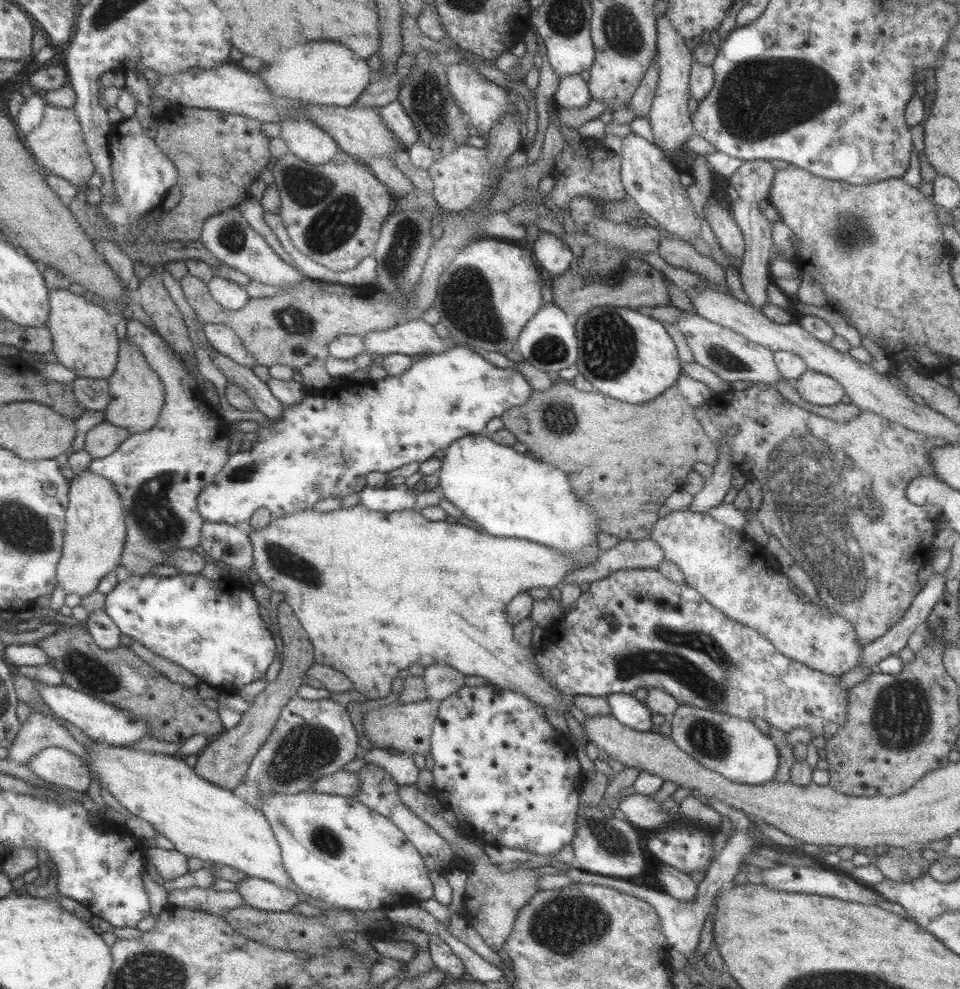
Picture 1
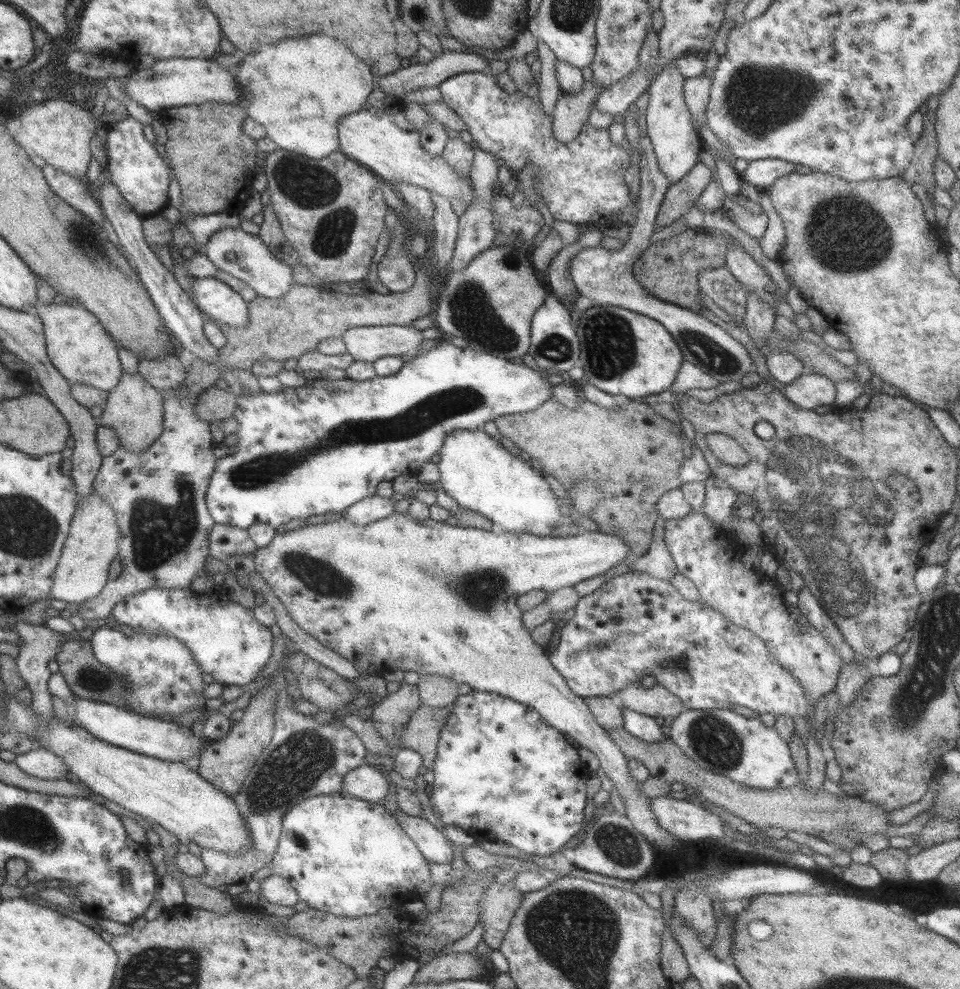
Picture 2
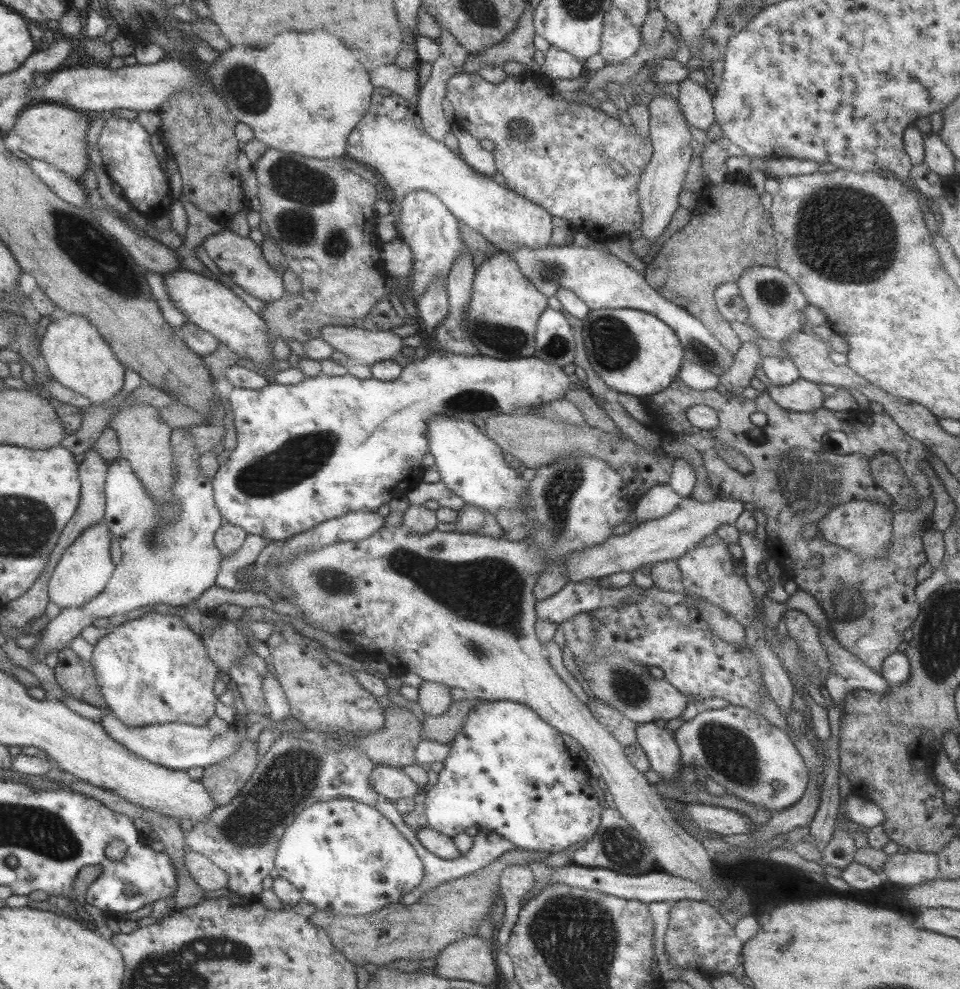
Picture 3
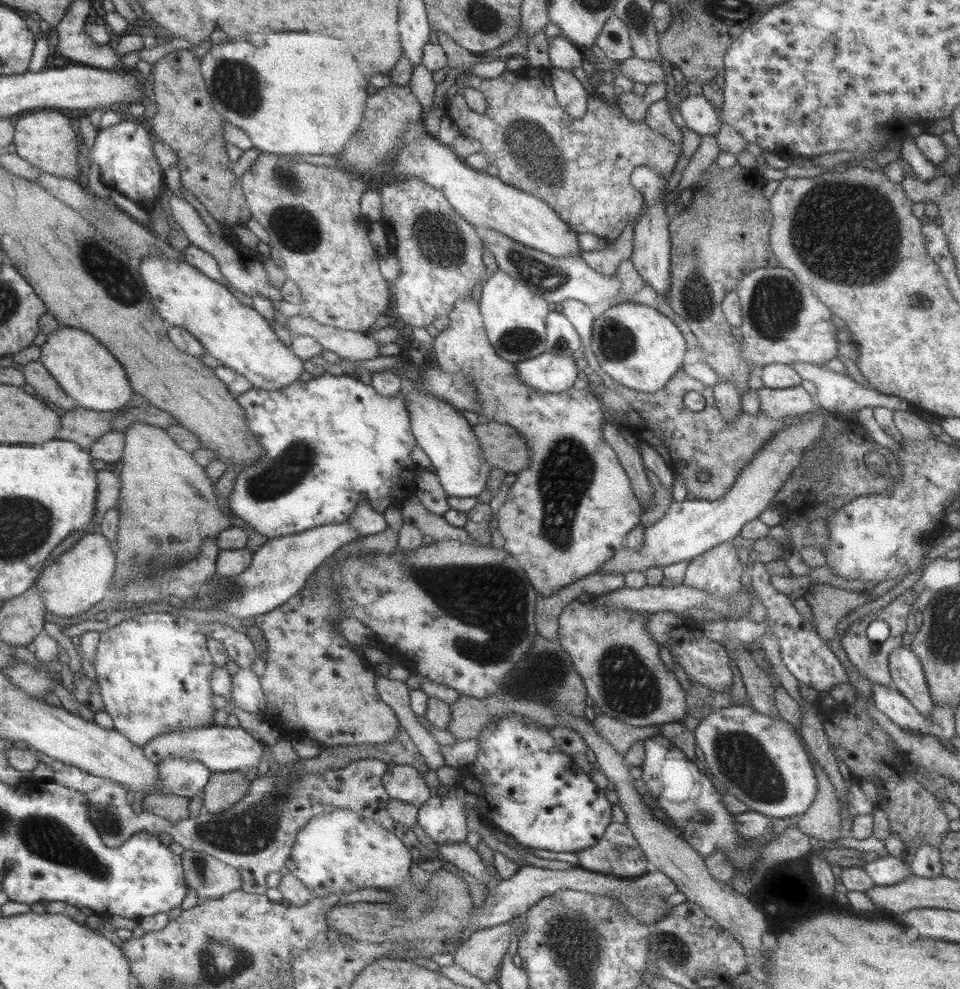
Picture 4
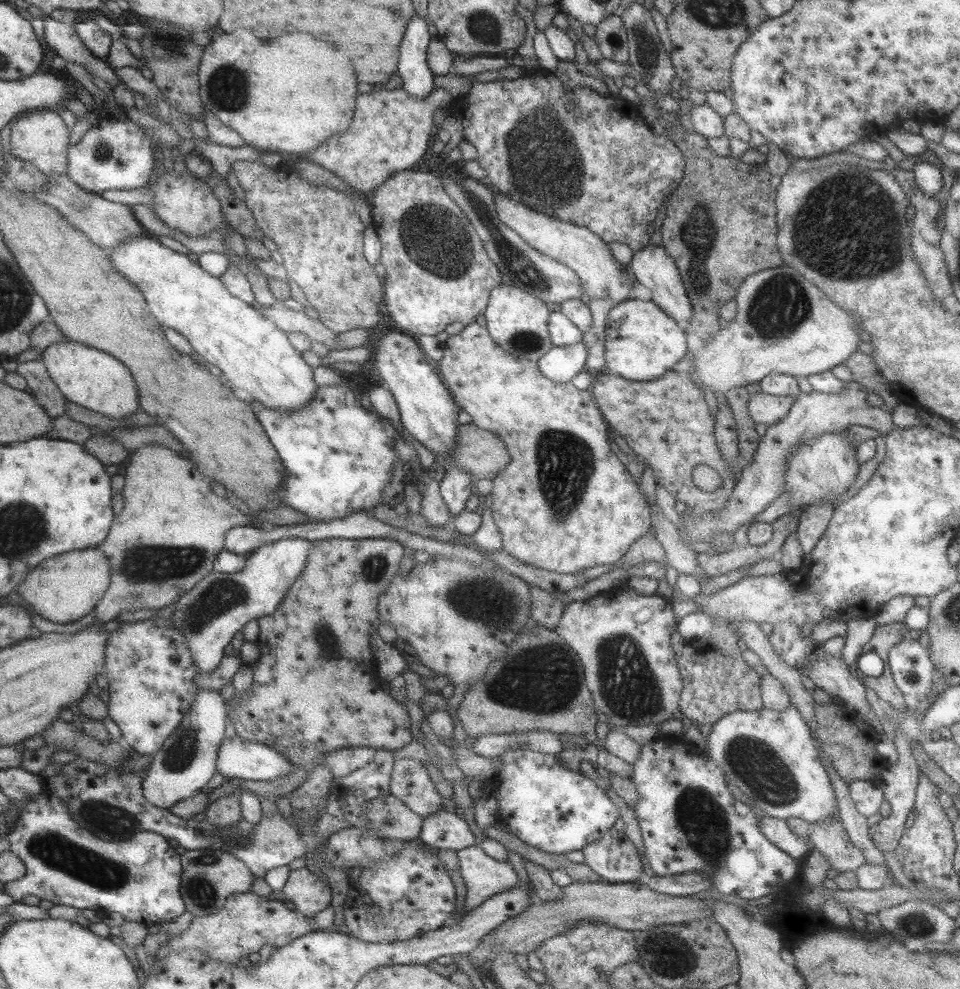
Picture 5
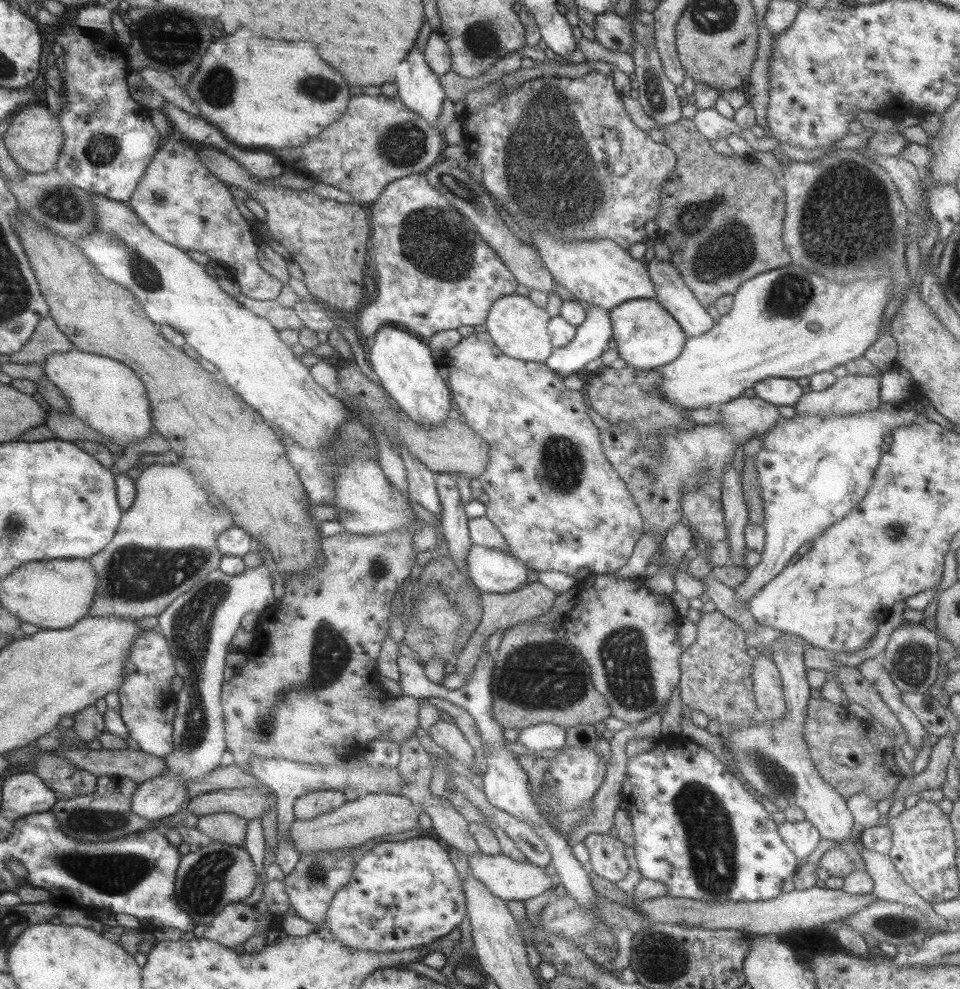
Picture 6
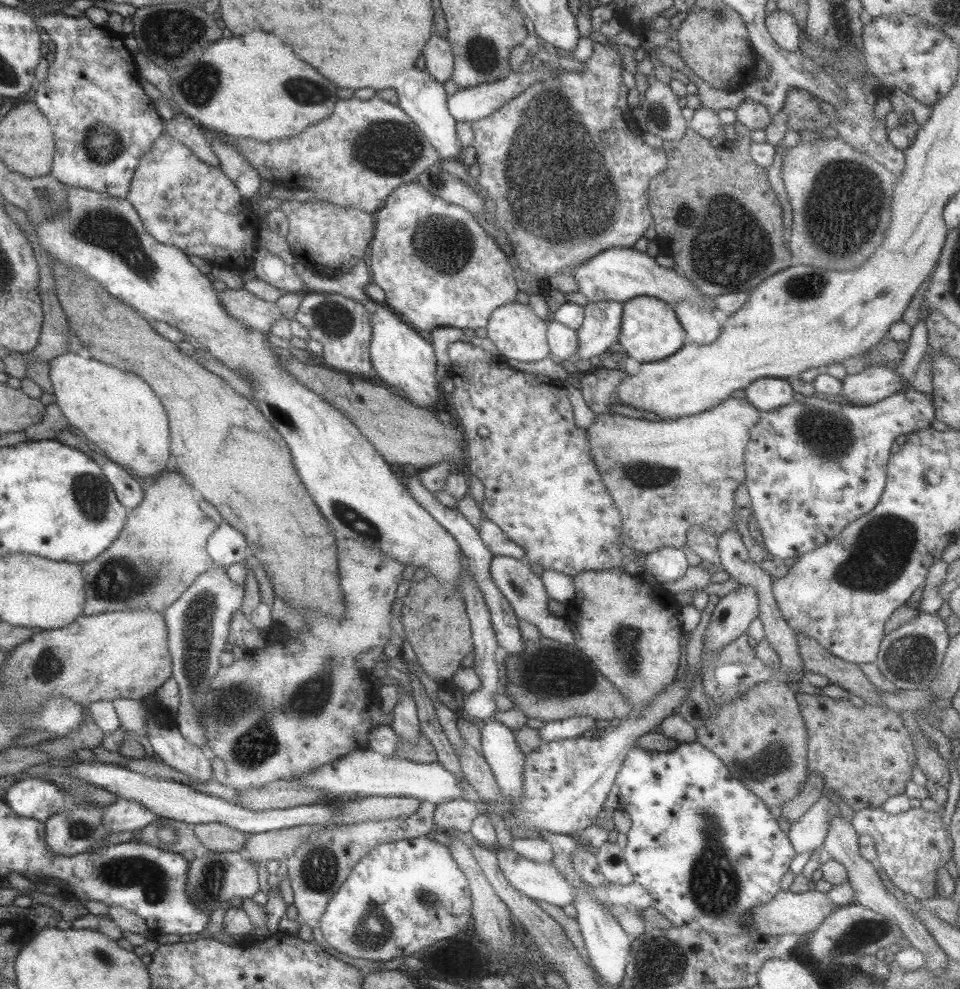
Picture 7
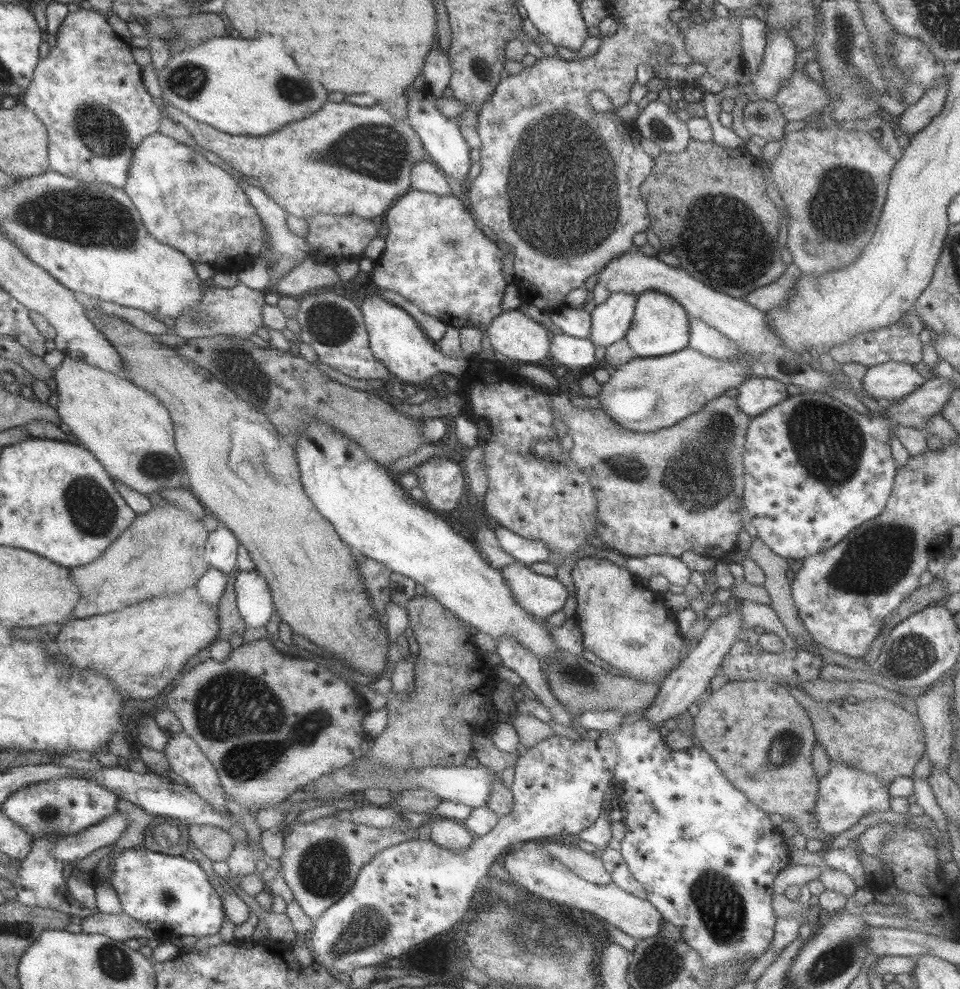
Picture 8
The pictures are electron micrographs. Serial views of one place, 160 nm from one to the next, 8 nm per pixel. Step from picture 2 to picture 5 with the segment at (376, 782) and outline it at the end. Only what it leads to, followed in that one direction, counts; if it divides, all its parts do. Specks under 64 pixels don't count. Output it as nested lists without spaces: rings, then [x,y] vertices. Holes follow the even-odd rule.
[[[413,759],[394,761],[389,793],[421,818],[448,805],[435,791],[429,770],[421,762]]]

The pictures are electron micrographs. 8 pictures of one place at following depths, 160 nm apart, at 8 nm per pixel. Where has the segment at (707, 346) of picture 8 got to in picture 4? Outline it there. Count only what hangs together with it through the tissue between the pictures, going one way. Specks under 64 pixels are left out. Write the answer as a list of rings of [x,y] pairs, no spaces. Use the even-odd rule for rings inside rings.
[[[637,166],[631,171],[630,183],[643,197],[642,211],[639,212],[638,219],[633,227],[633,249],[630,260],[641,280],[651,286],[653,292],[659,294],[665,300],[669,278],[671,278],[669,277],[669,266],[671,266],[670,240],[669,232],[667,232],[670,218],[665,215],[665,206],[670,195],[664,193],[667,179],[656,170]]]

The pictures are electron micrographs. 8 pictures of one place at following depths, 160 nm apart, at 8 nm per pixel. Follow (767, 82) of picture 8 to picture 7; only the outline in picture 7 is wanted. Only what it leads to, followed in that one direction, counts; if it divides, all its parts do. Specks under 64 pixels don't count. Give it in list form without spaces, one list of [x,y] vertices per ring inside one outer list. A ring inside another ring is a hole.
[[[775,9],[764,16],[764,25],[768,30],[771,40],[780,49],[787,52],[799,50],[799,30],[801,29],[791,13]]]

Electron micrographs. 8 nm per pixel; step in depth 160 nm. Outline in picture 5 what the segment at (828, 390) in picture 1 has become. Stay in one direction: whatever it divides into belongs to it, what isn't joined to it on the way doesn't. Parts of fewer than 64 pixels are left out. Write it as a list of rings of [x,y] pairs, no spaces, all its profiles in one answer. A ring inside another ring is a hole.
[[[763,391],[751,393],[748,398],[747,412],[754,423],[766,427],[779,422],[788,412],[796,396],[772,395]]]

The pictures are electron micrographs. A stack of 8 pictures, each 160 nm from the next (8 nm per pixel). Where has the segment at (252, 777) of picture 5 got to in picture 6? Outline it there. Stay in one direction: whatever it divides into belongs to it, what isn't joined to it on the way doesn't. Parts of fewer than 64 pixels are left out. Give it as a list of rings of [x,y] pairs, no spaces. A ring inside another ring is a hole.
[[[253,758],[248,763],[249,775],[256,778],[258,782],[271,789],[276,794],[276,837],[277,852],[275,853],[275,863],[281,867],[284,876],[296,865],[300,856],[295,852],[291,844],[288,830],[293,824],[293,801],[309,792],[319,790],[343,791],[347,787],[353,788],[359,796],[362,794],[391,793],[397,795],[401,792],[405,781],[399,777],[396,767],[394,768],[371,768],[363,762],[356,766],[342,766],[339,764],[317,765],[309,763],[292,762],[283,758]]]

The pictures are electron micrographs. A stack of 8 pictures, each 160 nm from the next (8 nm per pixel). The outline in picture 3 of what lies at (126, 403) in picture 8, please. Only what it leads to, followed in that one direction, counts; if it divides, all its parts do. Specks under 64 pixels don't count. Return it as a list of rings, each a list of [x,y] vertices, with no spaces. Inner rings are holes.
[[[67,314],[47,321],[38,350],[46,362],[52,380],[88,398],[93,405],[101,405],[115,396],[124,382],[125,368],[115,358],[111,347],[98,330],[79,314]]]

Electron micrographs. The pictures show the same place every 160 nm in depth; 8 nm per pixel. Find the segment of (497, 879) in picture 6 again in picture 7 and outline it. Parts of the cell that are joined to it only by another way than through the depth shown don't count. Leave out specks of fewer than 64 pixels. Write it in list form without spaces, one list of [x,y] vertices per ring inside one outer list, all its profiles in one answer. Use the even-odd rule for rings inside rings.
[[[495,849],[498,869],[509,886],[531,900],[555,906],[572,903],[571,886],[551,862],[537,863],[525,859],[512,849]]]

